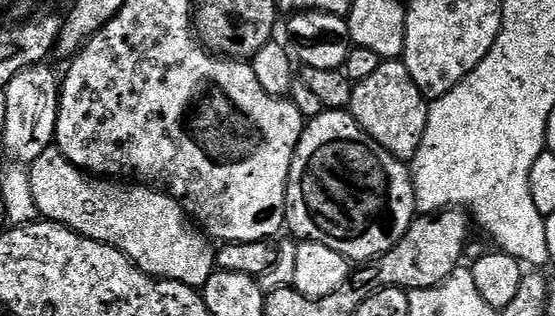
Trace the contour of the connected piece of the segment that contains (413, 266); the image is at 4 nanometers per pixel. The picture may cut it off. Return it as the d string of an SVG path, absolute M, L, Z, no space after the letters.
M453 207L435 215L420 215L392 249L381 254L376 265L376 285L405 291L440 285L461 264L460 256L468 245L470 217L465 210Z

